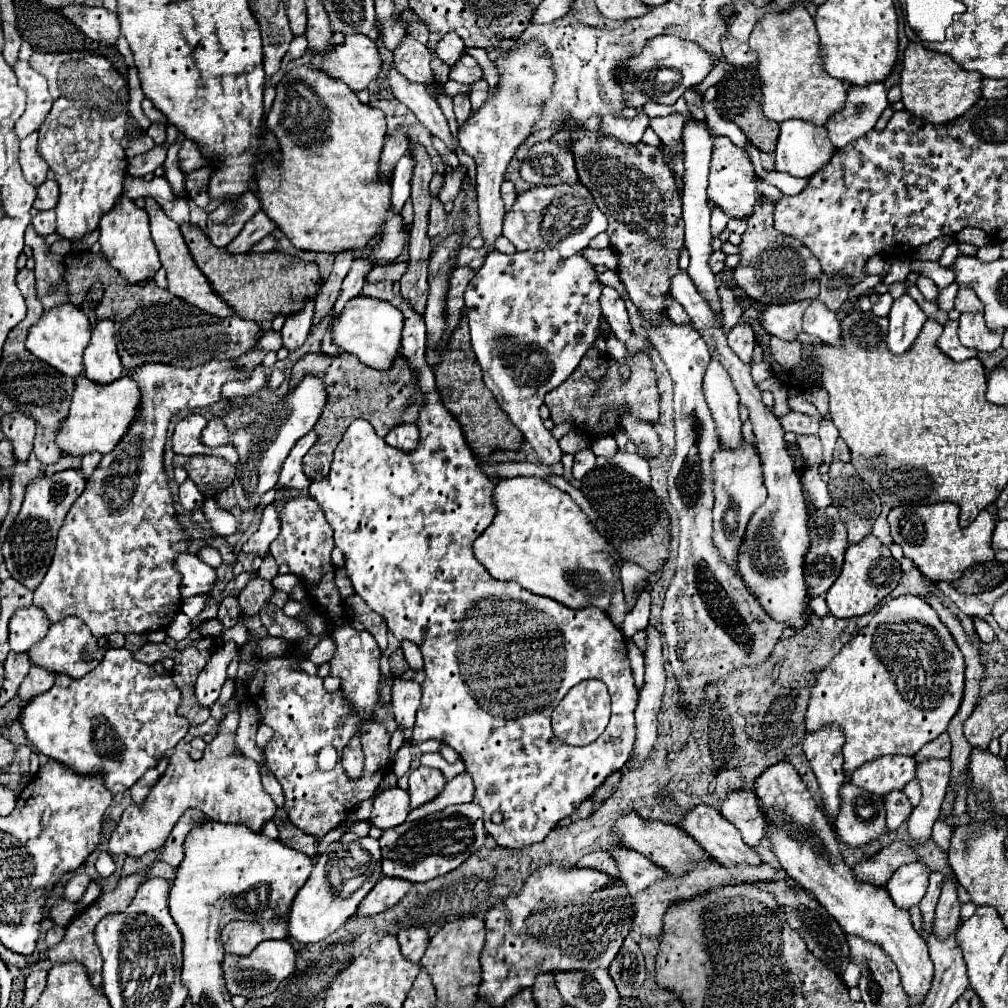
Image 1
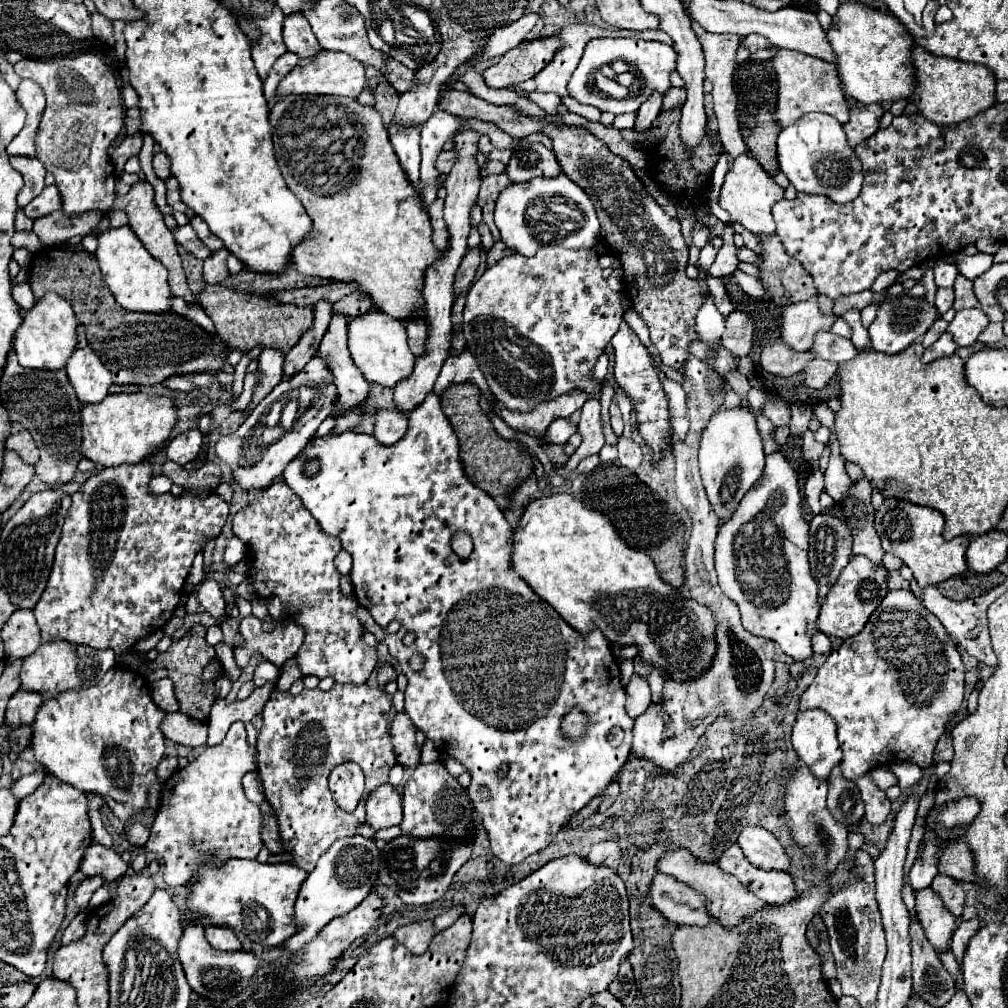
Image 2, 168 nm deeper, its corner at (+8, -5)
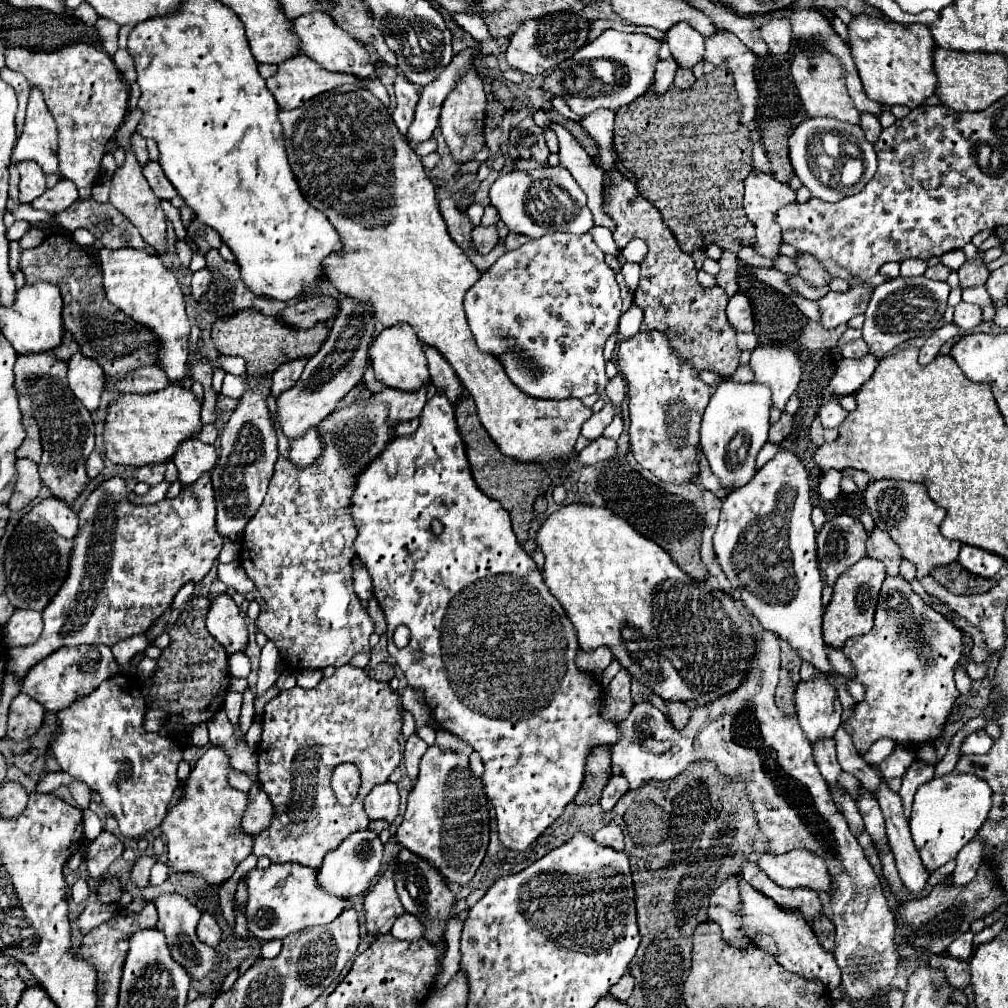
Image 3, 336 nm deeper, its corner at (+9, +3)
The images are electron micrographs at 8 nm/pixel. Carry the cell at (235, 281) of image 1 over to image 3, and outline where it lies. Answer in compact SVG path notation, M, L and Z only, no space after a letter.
M243 310L241 314L235 314L225 320L215 320L211 336L215 342L215 348L223 356L241 356L247 366L247 376L263 378L271 376L277 366L291 362L293 358L311 358L311 354L317 354L321 350L325 338L327 338L327 326L319 322L317 326L309 330L293 330L279 322L279 318L263 316L257 310Z

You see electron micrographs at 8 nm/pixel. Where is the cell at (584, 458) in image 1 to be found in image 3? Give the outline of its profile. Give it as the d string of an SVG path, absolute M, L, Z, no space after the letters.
M601 436L601 438L593 440L587 448L583 448L579 452L579 462L585 464L585 466L589 466L589 464L597 464L601 460L613 458L615 454L617 454L617 442Z

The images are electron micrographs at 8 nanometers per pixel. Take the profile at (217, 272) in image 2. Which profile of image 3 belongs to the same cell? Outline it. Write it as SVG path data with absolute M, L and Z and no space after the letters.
M207 268L199 270L193 274L193 282L191 282L191 294L195 300L199 300L205 292L207 292L207 286L209 286L209 280L211 280L211 272Z

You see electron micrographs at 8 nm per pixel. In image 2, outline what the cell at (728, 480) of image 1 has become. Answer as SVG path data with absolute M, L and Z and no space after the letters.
M720 408L710 418L706 430L702 432L700 442L700 476L704 490L708 494L710 506L714 506L720 524L728 522L744 494L756 484L764 470L764 450L762 440L756 430L756 418L750 410L744 408Z

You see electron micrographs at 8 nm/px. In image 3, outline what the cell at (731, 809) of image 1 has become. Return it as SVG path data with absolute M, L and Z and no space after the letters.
M793 850L781 856L763 852L759 854L757 864L781 888L809 888L827 894L835 892L825 862L809 850Z

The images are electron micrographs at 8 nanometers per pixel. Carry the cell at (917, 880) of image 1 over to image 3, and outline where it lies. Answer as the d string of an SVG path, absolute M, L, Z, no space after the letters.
M949 772L919 786L909 824L915 848L929 872L955 860L955 854L975 838L991 810L991 794L993 790L985 780L965 772Z

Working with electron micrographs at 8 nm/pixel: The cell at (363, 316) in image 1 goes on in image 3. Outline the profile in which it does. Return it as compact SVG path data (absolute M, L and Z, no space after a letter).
M407 324L385 328L373 340L373 344L369 348L369 356L371 356L371 364L373 364L377 380L381 380L389 388L403 390L403 392L417 392L421 388L431 386L431 376L429 376L427 358L423 352L423 342L419 340L419 344L417 344L417 334Z

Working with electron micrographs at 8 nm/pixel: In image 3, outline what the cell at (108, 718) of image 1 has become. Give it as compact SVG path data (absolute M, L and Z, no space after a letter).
M117 674L87 698L57 712L59 734L51 744L51 752L61 770L85 782L101 796L101 802L117 818L125 838L141 838L159 826L179 786L177 766L183 760L183 750L167 736L145 732L145 712L147 704L135 678Z

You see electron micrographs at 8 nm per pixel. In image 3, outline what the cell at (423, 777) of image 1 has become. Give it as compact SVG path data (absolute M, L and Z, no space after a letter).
M437 744L429 746L427 752L421 758L421 770L419 770L419 778L409 794L409 802L407 802L407 812L403 816L401 826L397 828L397 842L401 846L405 846L409 852L417 854L419 858L425 858L427 862L433 862L433 866L437 866L439 874L443 874L447 884L459 884L459 886L467 886L473 878L473 874L477 872L479 864L483 862L483 856L487 852L487 844L489 844L489 800L485 798L483 786L481 786L481 778L477 778L471 770L469 770L469 758L467 756L459 756L453 750L445 750L439 748Z

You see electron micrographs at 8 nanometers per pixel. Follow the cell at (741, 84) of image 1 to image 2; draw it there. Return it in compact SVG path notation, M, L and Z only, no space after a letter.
M746 60L734 70L734 88L738 90L738 122L742 138L748 146L748 152L760 166L774 176L778 172L776 160L776 136L780 128L774 124L772 110L776 104L776 78L768 60Z

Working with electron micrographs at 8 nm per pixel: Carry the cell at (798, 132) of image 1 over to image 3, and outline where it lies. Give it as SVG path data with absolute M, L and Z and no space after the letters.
M809 118L809 120L805 120L803 124L799 124L799 126L795 128L795 132L789 136L789 156L791 156L791 164L793 164L793 168L795 168L795 174L799 176L799 180L803 182L803 186L807 186L807 188L811 190L811 194L813 194L815 198L825 200L825 202L839 202L839 200L843 200L845 196L857 194L857 192L861 192L861 190L865 188L865 184L873 178L873 174L875 174L875 170L877 170L877 158L875 158L875 148L873 148L873 144L869 144L869 142L865 140L865 134L863 134L863 140L859 142L859 146L861 146L861 150L863 150L863 162L865 162L863 178L861 178L857 184L845 188L843 184L839 184L839 180L829 178L829 176L825 174L825 168L815 162L815 156L817 156L817 154L823 154L821 138L823 138L823 134L827 134L827 132L863 134L861 126L853 126L853 124L847 124L847 122L841 122L841 120L833 120L833 118Z

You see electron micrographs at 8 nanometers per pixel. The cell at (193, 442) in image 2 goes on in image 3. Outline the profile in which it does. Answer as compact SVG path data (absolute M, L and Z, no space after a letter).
M191 438L177 448L173 462L177 466L177 472L179 472L177 480L181 482L181 486L189 486L205 472L213 470L213 466L217 464L217 454L213 446L203 444L197 438Z

